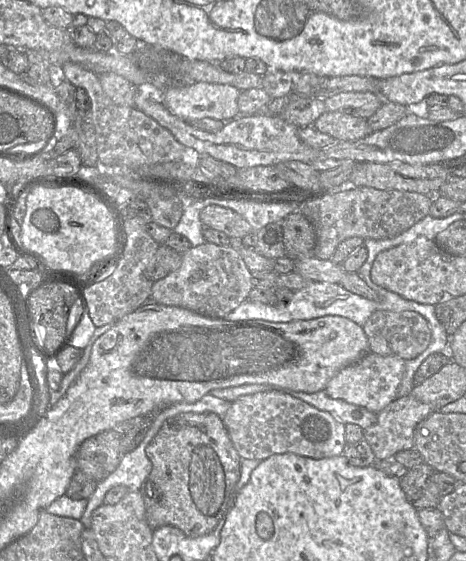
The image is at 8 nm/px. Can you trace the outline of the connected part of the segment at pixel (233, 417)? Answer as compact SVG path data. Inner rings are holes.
M279 391L239 397L231 403L222 421L241 459L264 460L283 453L322 459L341 455L346 444L344 423L326 411Z

